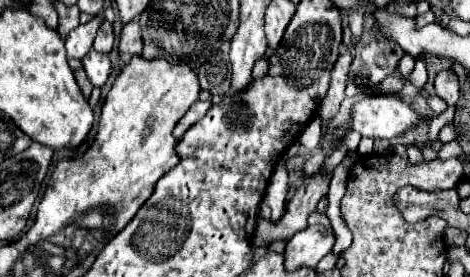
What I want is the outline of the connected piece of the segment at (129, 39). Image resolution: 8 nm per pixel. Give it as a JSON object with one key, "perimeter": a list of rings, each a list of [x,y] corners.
{"perimeter":[[[133,20],[123,26],[123,32],[119,36],[119,60],[127,64],[135,54],[141,54],[141,46],[143,46],[141,30],[137,20]]]}

